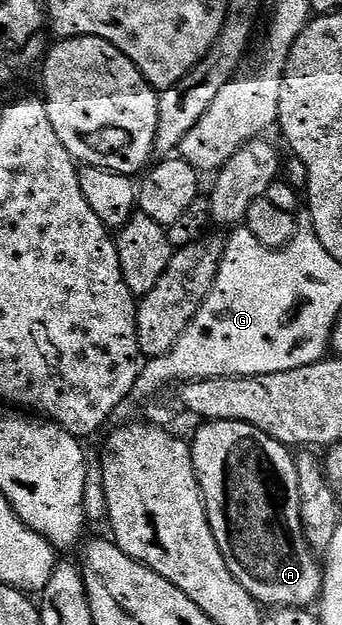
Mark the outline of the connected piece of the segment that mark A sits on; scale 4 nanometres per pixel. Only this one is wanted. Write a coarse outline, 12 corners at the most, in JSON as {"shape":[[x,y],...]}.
{"shape":[[211,420],[190,449],[214,540],[268,608],[311,607],[293,451]]}

